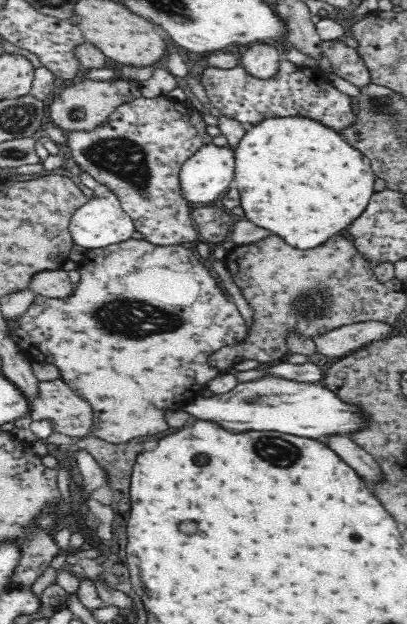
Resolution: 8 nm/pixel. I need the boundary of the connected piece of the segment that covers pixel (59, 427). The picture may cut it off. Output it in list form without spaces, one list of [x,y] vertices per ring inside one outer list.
[[[62,378],[54,382],[42,382],[40,384],[40,400],[34,400],[28,404],[26,414],[34,422],[52,418],[56,424],[56,432],[72,436],[74,440],[84,440],[92,436],[94,426],[94,412],[88,402],[78,398],[64,382]]]

